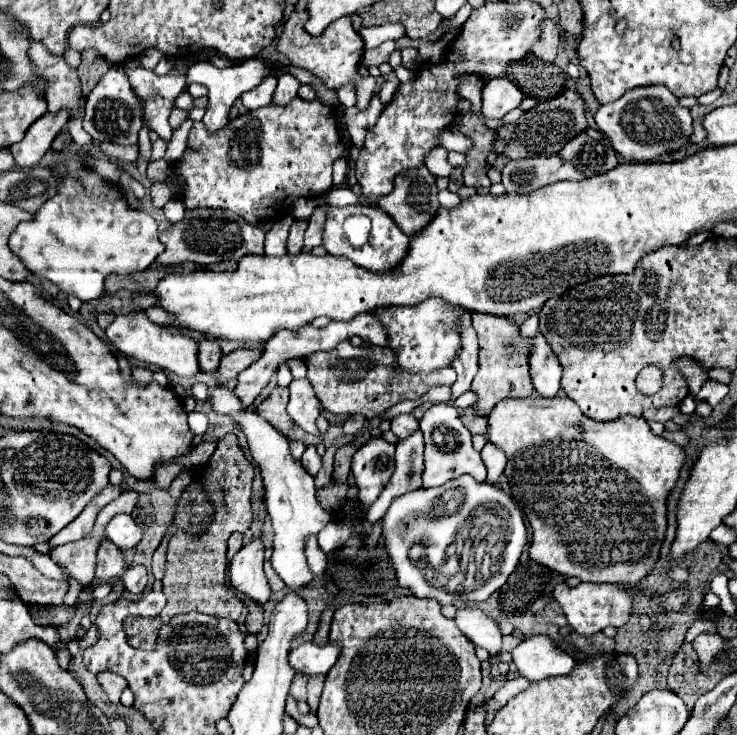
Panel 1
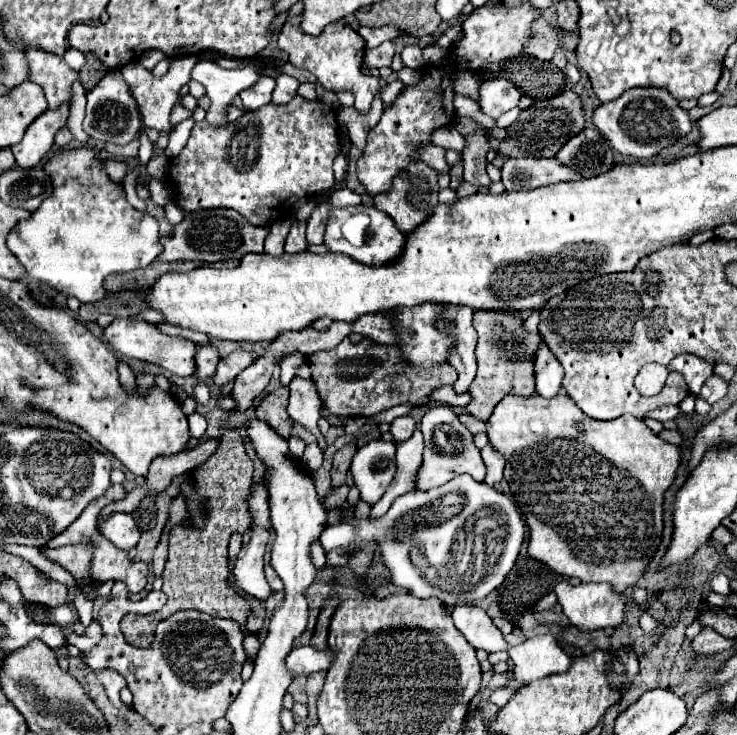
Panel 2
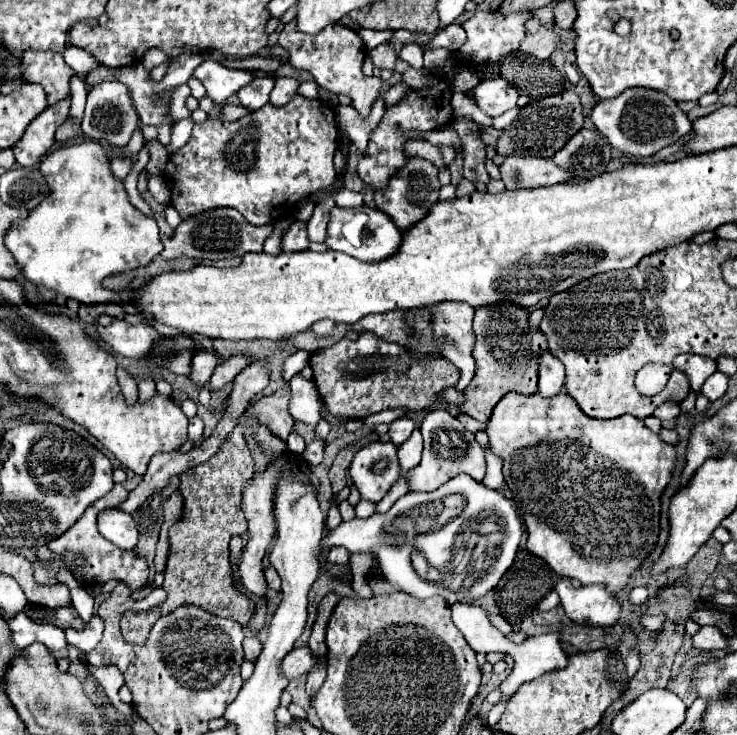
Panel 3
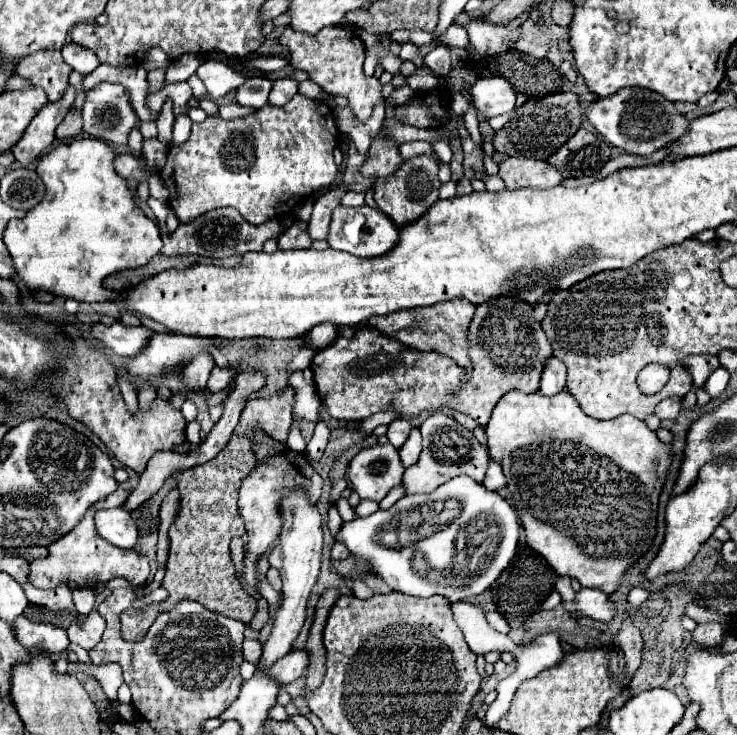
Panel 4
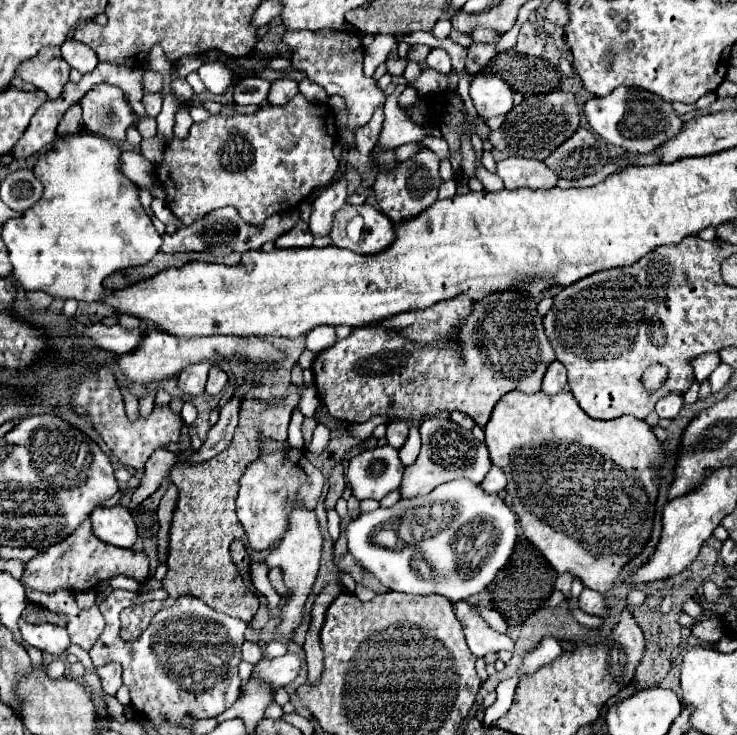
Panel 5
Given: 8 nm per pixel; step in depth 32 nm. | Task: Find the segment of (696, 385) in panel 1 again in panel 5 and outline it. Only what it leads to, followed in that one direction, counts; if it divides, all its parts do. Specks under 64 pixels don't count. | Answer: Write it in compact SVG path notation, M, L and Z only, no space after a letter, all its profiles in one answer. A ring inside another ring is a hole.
M710 352L710 354L702 354L702 356L696 356L692 358L692 372L694 372L694 378L698 384L702 384L714 370L716 366L720 364L720 356L716 352Z

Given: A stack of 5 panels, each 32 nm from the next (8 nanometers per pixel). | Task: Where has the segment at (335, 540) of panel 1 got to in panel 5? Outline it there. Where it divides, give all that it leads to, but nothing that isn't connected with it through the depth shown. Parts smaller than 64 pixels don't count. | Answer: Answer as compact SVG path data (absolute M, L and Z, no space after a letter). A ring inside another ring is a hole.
M468 478L450 480L424 496L404 498L392 508L360 514L346 526L350 554L384 586L406 594L440 594L450 602L468 600L472 594L482 592L508 564L516 538L516 514L512 508L498 494L486 496L482 486ZM474 502L494 502L494 568L488 560L486 534L490 528L486 528Z

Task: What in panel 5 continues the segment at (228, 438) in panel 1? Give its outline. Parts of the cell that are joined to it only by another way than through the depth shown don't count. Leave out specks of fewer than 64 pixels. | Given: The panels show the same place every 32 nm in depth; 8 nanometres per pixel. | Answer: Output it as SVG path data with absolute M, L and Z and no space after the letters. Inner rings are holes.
M290 386L288 394L268 404L264 400L244 400L240 408L240 422L234 432L234 438L230 446L214 456L212 460L196 466L178 464L170 478L178 486L178 508L174 512L174 520L170 526L170 550L168 550L168 574L164 578L164 588L168 590L168 598L163 601L146 602L126 608L120 612L122 630L120 636L124 640L136 640L140 634L148 628L153 616L162 609L170 608L174 600L180 596L194 596L202 600L206 606L240 618L246 624L250 624L252 616L258 610L258 596L254 596L242 576L238 574L238 568L234 566L228 546L234 538L244 536L244 528L236 516L236 494L240 488L240 478L248 464L252 464L258 458L258 444L260 436L270 440L286 440L288 438L288 424L292 410L296 408L296 402L300 398L298 386Z

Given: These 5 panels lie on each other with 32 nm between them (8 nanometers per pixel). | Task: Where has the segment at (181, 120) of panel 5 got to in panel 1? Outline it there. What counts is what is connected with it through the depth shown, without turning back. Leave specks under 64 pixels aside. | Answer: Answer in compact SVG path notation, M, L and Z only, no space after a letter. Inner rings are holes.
M186 120L178 130L174 130L174 136L172 136L172 140L170 140L168 148L166 148L166 156L164 156L164 160L168 164L174 164L184 154L186 138L188 138L188 126L190 124L192 124L192 120Z

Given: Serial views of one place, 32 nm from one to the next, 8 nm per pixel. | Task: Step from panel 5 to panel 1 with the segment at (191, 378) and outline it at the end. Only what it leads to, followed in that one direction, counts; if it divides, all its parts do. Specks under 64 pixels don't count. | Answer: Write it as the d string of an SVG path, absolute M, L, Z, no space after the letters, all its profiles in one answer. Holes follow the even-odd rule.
M202 338L200 340L200 354L198 354L202 372L214 372L218 368L220 358L222 358L222 348L220 348L218 340Z

